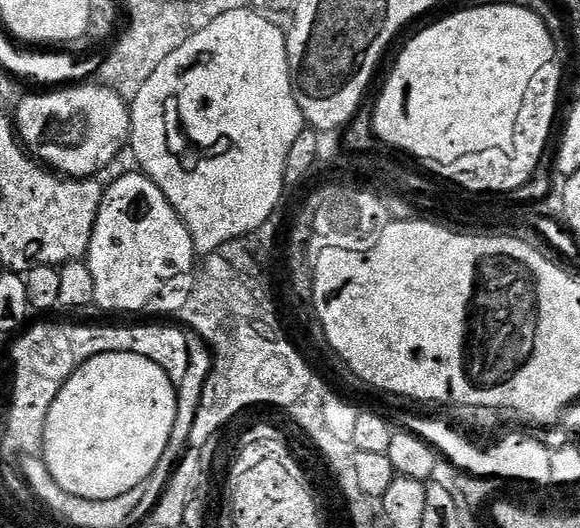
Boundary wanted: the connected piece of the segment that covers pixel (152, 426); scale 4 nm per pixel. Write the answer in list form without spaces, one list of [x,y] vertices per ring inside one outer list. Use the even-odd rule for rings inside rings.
[[[105,353],[96,355],[92,359],[84,362],[76,372],[70,376],[68,383],[56,395],[52,407],[48,411],[46,426],[42,432],[40,442],[40,456],[46,461],[48,471],[51,472],[52,479],[56,481],[70,495],[79,496],[81,499],[104,500],[116,499],[125,493],[133,493],[139,487],[145,486],[150,477],[156,471],[160,459],[167,453],[168,439],[172,435],[172,427],[176,423],[176,407],[178,406],[178,390],[176,388],[175,378],[170,378],[167,366],[152,363],[144,355],[135,353]]]

